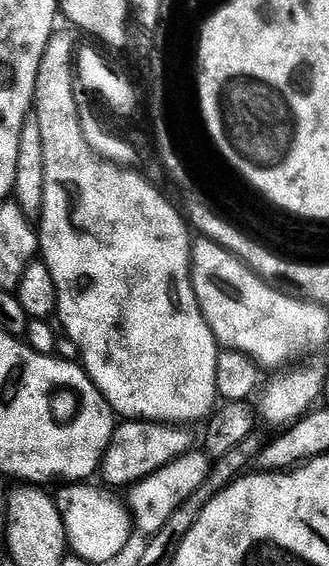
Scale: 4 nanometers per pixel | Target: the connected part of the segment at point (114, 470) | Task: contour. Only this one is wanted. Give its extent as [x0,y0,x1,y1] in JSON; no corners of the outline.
[102,420,194,489]

